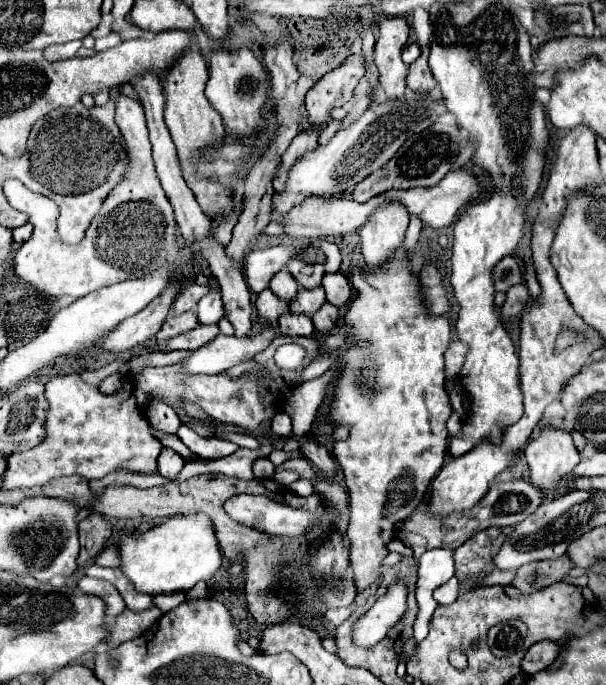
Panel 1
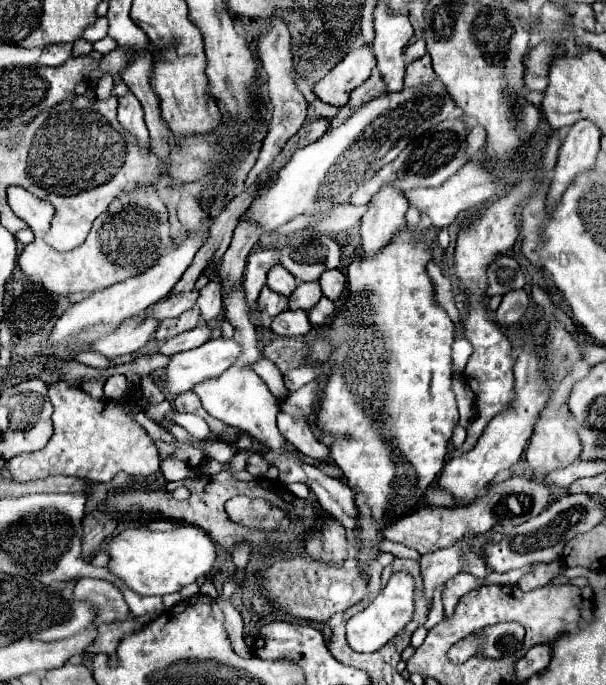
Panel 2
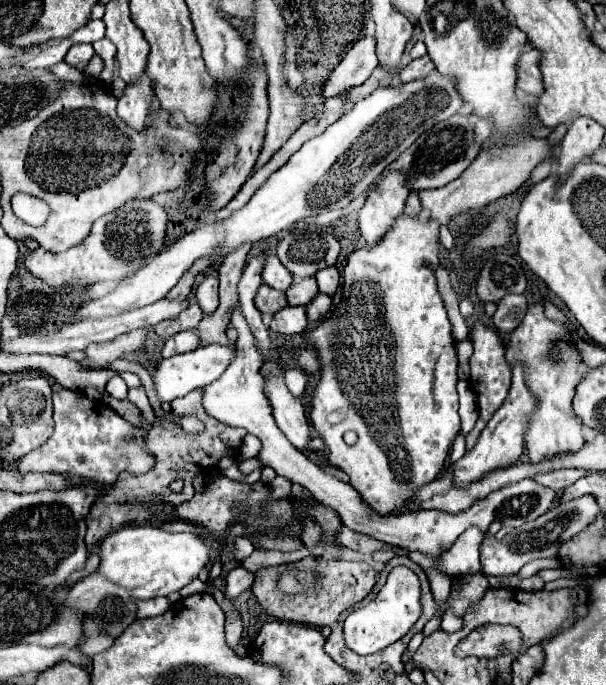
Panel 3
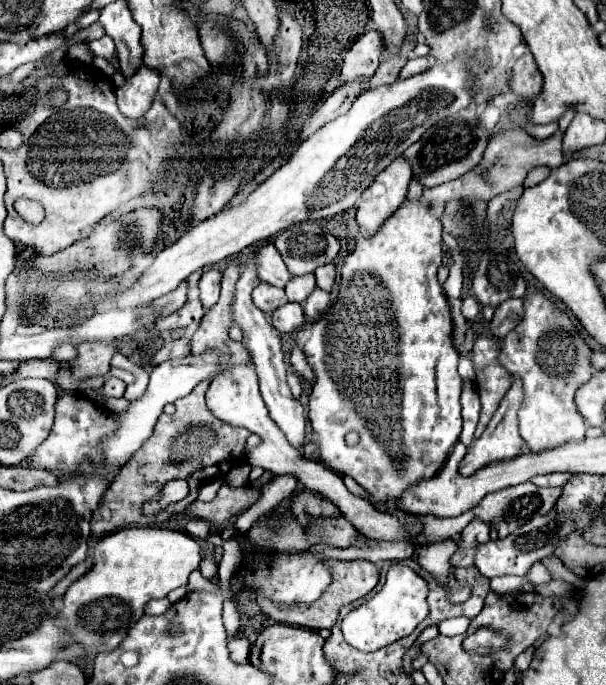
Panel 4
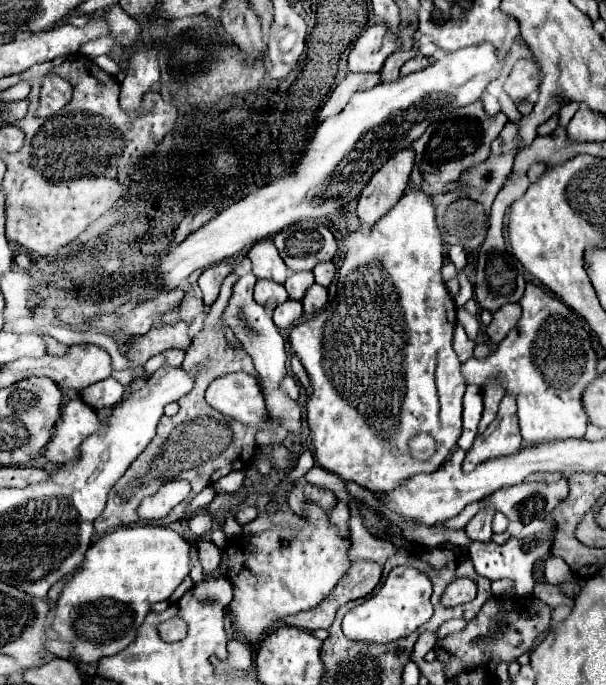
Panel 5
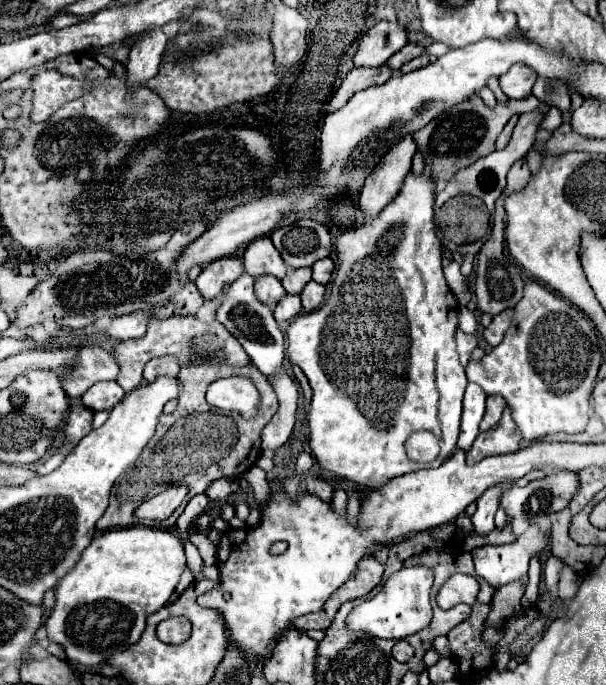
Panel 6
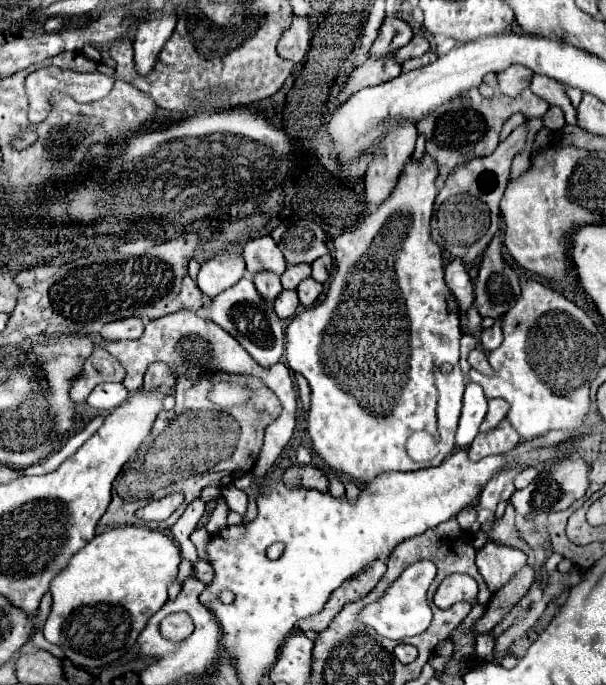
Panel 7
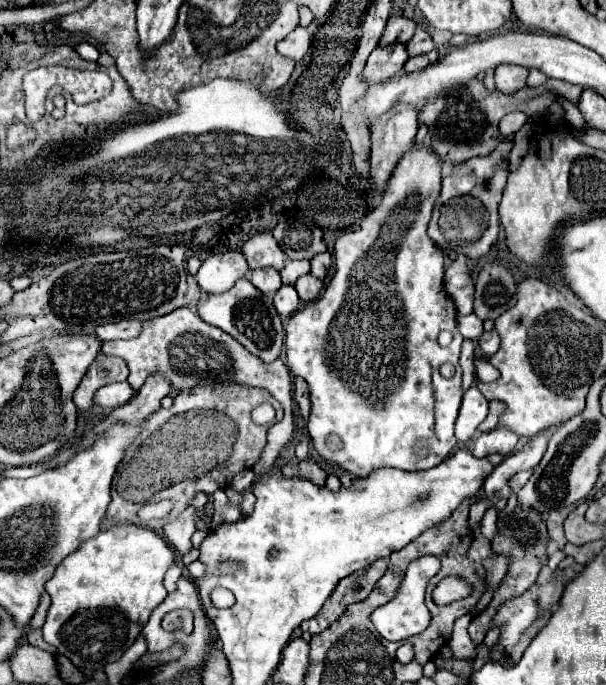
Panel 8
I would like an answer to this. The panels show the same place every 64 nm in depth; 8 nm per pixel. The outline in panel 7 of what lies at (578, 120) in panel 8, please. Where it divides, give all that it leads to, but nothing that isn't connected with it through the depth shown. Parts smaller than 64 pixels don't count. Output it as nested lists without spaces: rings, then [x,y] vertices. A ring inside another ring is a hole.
[[[534,74],[532,76],[532,92],[538,94],[540,98],[548,100],[554,106],[560,106],[566,114],[566,124],[576,124],[576,108],[570,104],[560,82],[546,78],[546,76],[540,76],[540,74]]]

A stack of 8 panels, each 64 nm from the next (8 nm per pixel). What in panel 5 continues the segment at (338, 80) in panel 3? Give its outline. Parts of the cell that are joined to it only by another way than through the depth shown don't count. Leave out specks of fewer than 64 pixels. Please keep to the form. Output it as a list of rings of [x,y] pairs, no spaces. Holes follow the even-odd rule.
[[[386,24],[370,26],[354,44],[348,56],[350,72],[378,72],[386,58],[400,48],[400,38]]]

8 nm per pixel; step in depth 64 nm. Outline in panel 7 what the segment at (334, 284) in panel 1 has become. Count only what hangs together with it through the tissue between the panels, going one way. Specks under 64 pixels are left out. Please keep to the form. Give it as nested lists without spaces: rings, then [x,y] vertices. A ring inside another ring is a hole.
[[[322,256],[320,260],[312,262],[312,278],[318,282],[326,282],[328,274],[332,268],[332,258],[330,256]]]

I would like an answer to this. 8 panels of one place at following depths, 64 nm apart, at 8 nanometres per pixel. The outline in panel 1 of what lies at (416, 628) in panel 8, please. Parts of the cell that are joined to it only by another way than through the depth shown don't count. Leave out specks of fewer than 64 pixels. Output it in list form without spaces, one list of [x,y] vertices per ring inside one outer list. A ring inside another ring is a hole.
[[[398,580],[388,586],[386,594],[376,598],[374,606],[352,624],[354,644],[360,648],[372,648],[380,640],[384,640],[388,636],[388,630],[392,630],[408,610],[406,598],[408,590],[404,582]]]

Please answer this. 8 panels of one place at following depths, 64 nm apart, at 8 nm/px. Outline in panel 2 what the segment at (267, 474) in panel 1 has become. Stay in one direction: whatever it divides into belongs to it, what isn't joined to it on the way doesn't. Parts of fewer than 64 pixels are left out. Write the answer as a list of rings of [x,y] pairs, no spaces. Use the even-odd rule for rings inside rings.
[[[252,454],[252,456],[248,458],[246,470],[248,470],[250,474],[254,474],[254,476],[264,476],[266,470],[268,470],[268,466],[270,466],[270,464],[268,464],[260,454]]]

